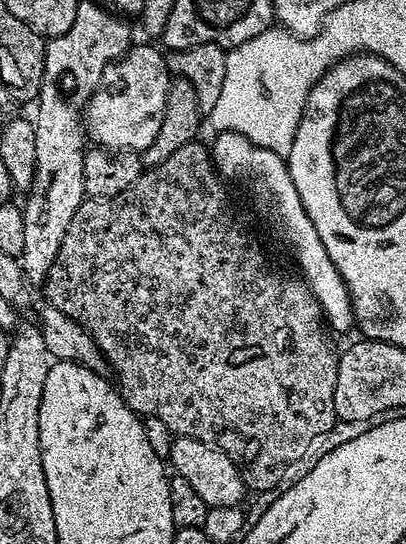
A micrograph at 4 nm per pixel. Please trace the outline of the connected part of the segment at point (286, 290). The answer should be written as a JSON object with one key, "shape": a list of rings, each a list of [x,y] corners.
{"shape":[[[194,140],[183,144],[179,152],[167,156],[163,164],[148,167],[135,180],[135,184],[131,184],[123,192],[110,198],[86,197],[79,204],[79,212],[75,212],[75,220],[71,220],[67,236],[63,236],[63,248],[59,248],[59,256],[55,256],[55,264],[44,280],[43,298],[48,305],[59,308],[63,316],[78,322],[96,340],[104,361],[108,365],[110,362],[117,373],[115,382],[121,391],[121,397],[135,413],[145,418],[158,417],[174,435],[203,440],[219,447],[240,467],[241,479],[250,491],[276,491],[286,481],[284,478],[288,476],[289,469],[324,434],[331,433],[333,425],[338,425],[339,419],[335,412],[335,376],[339,350],[338,347],[333,347],[333,342],[329,339],[330,331],[327,329],[325,316],[309,283],[296,273],[280,274],[269,267],[260,244],[241,227],[225,189],[226,183],[217,173],[210,147],[206,143],[204,146],[201,140]]]}

